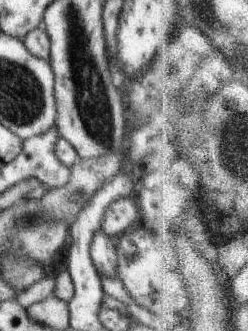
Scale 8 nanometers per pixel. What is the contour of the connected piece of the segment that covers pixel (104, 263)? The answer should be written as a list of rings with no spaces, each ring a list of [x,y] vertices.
[[[96,231],[90,245],[90,254],[94,266],[102,277],[117,278],[118,254],[117,241],[104,231]]]

